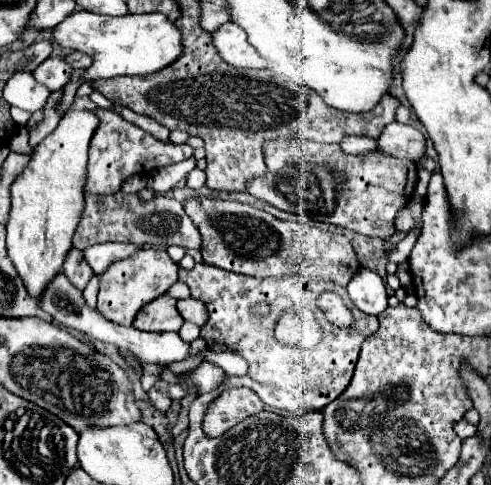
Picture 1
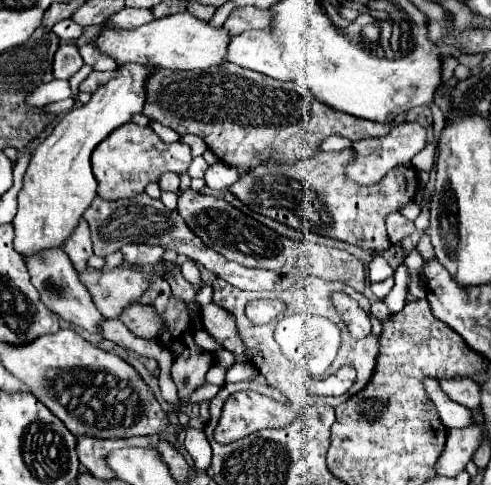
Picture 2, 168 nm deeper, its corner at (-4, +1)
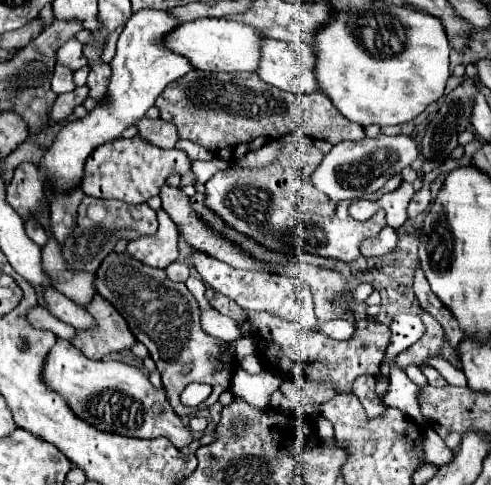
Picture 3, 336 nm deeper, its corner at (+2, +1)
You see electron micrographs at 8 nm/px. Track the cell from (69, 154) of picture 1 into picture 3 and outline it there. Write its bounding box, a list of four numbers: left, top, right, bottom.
[36,9,192,207]

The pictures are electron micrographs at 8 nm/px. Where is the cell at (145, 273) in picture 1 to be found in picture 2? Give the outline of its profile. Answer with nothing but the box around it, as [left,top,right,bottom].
[80,267,154,319]

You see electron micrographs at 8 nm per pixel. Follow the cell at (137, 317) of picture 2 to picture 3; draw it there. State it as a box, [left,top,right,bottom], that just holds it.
[72,295,136,359]

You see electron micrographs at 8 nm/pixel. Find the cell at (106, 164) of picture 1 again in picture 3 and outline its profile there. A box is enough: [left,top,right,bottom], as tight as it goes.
[82,137,190,203]

